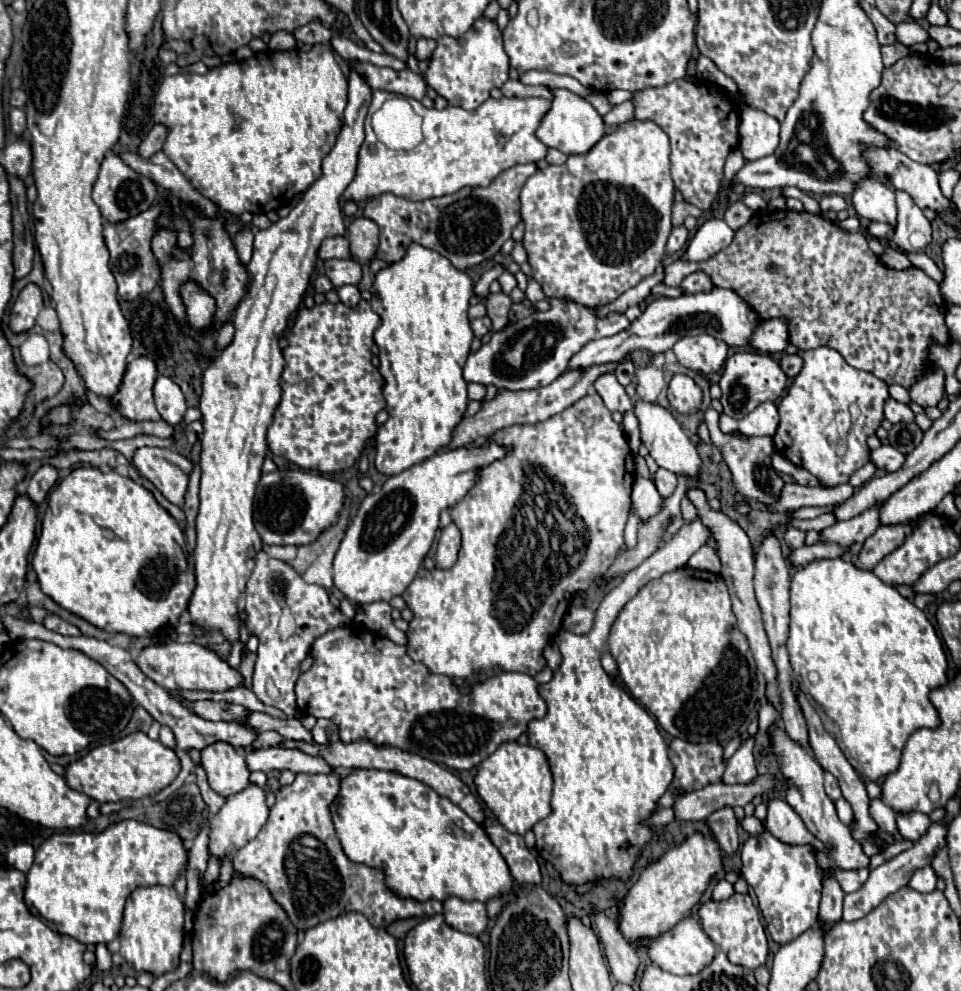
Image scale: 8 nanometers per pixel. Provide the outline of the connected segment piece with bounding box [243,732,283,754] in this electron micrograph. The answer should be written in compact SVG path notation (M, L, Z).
M259 732L257 740L253 740L253 744L249 744L249 748L243 748L245 754L253 752L253 750L261 750L261 748L271 748L277 746L283 738L277 732Z

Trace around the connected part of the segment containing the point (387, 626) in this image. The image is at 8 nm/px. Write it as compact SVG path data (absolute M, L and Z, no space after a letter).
M373 602L373 604L363 606L363 612L359 612L355 616L355 624L365 626L365 628L369 628L373 632L379 632L379 634L387 636L395 644L407 646L407 634L397 630L393 620L391 620L391 606L389 606L389 602Z

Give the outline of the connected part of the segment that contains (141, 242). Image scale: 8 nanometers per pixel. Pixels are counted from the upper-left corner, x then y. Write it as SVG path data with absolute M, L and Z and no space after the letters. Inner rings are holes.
M153 206L137 216L125 220L125 224L109 224L105 222L105 244L111 252L109 268L119 286L121 300L135 300L143 292L151 292L159 284L159 266L151 254L151 238L155 234L155 220L163 212L163 206Z

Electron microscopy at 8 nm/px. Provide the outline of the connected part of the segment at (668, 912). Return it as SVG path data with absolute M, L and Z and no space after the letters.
M693 834L681 846L665 852L657 862L649 864L635 884L623 896L621 912L617 914L617 928L621 936L637 946L643 940L657 938L673 928L687 912L699 904L701 894L709 886L709 880L723 868L723 858L717 840L703 834Z

